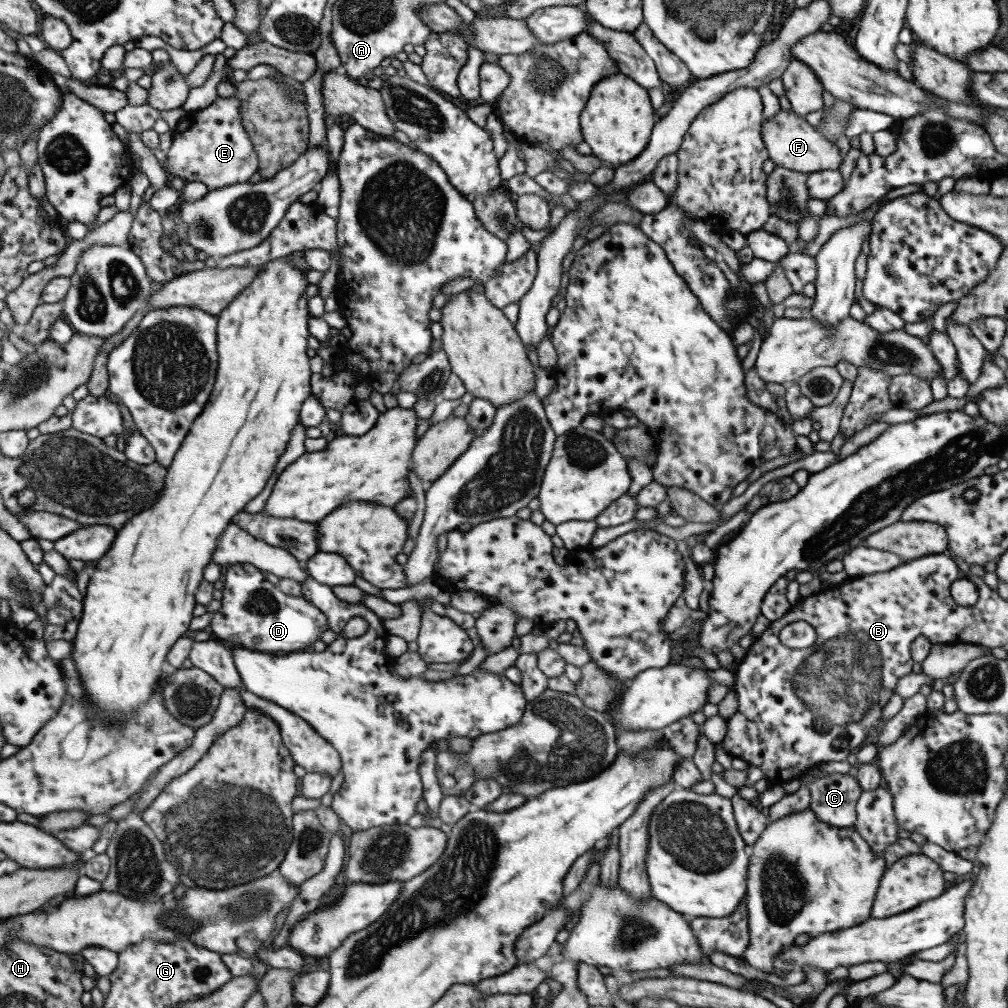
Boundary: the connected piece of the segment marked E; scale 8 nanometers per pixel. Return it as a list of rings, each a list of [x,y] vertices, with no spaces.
[[[236,96],[218,97],[210,106],[197,111],[185,111],[173,131],[173,142],[167,152],[168,168],[164,170],[171,178],[180,176],[187,182],[200,182],[209,190],[247,182],[259,170],[258,155],[254,151],[253,143],[248,137],[244,125],[240,122],[240,99]]]

